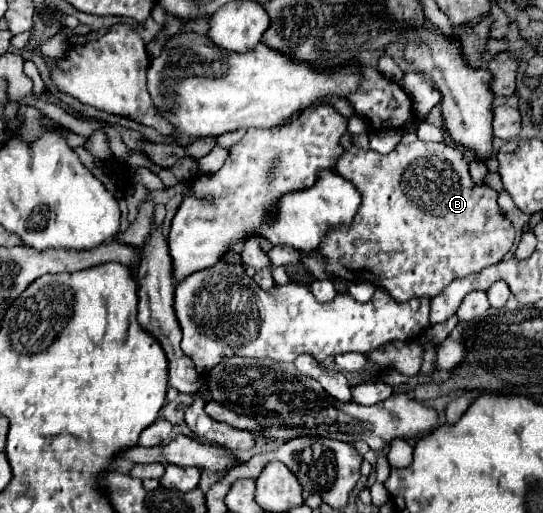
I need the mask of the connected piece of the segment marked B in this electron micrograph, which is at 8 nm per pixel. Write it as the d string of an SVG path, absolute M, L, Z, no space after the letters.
M416 140L408 146L404 144L398 144L390 154L378 154L374 150L348 150L344 152L338 162L336 162L336 172L350 180L360 196L362 196L362 204L354 216L354 220L350 224L346 224L344 228L346 230L334 230L330 228L324 236L322 236L322 242L320 242L320 254L324 256L324 262L326 262L326 272L334 278L342 278L342 280L348 280L348 282L370 282L382 290L386 290L396 302L406 302L410 298L434 298L436 294L442 292L442 288L446 288L452 280L456 280L458 276L468 276L468 274L474 274L474 272L480 272L484 270L486 266L492 266L500 260L504 260L504 256L510 252L512 248L512 242L514 242L514 226L512 222L508 220L508 216L500 210L498 206L498 192L492 190L490 186L480 186L476 184L470 174L468 174L468 160L464 156L464 152L460 148L456 148L454 144L448 144L448 142L422 142L422 140Z

